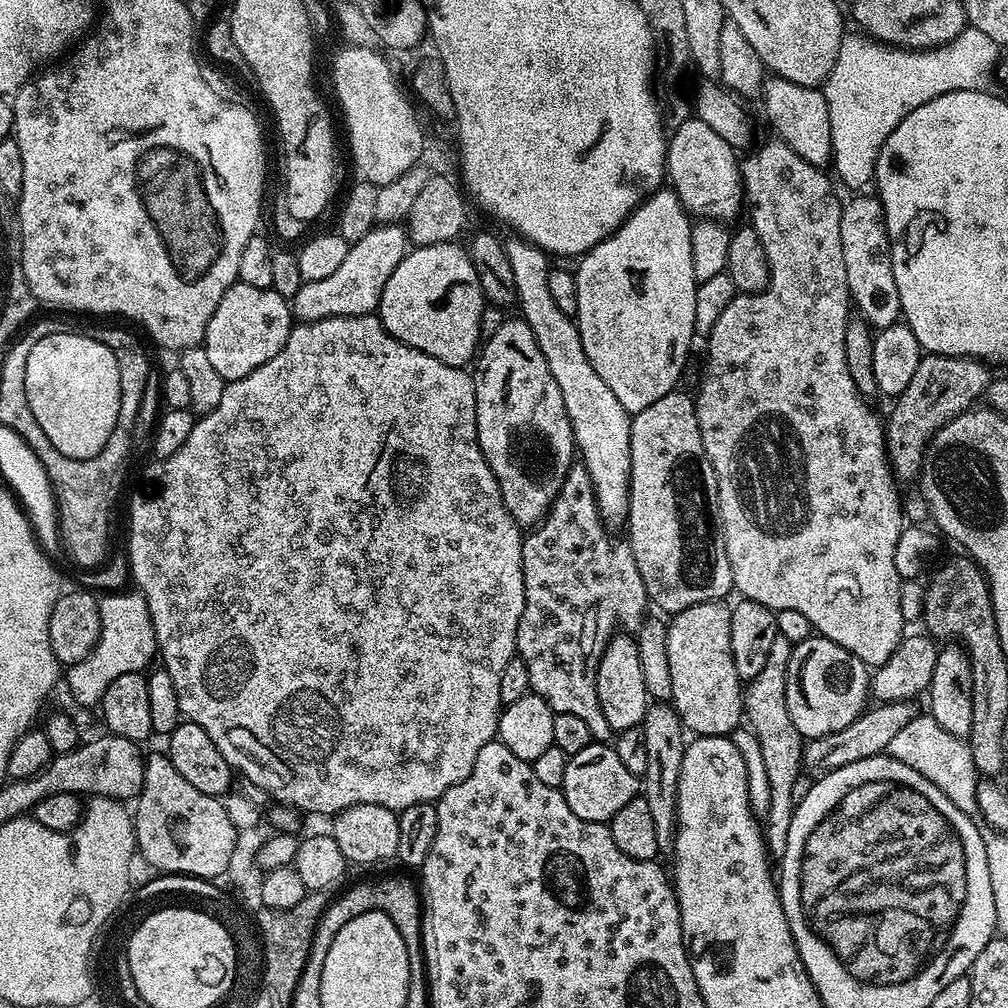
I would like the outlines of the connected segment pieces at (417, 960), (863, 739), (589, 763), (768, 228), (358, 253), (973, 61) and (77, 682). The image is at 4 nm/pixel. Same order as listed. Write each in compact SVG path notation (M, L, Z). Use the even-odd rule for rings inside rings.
M396 876L393 880L376 880L373 884L356 884L345 896L337 895L324 910L324 916L316 926L316 937L312 945L316 948L328 948L336 937L338 929L344 925L347 917L357 916L370 910L386 913L398 926L398 934L402 934L402 942L406 942L406 954L410 954L410 990L409 998L420 998L422 992L428 992L428 981L424 967L424 946L422 943L422 896L404 876Z
M911 700L873 703L858 718L854 718L850 726L845 726L843 730L838 730L834 734L807 741L804 746L804 768L813 768L816 774L823 774L834 768L850 766L850 762L862 762L862 758L881 755L890 746L890 738L894 738L894 734L898 734L898 730L902 730L906 722L918 715L916 706Z
M594 742L586 746L586 750L578 750L578 754L568 757L562 791L570 810L574 810L578 818L607 824L614 814L618 814L618 810L622 810L622 806L626 806L626 802L630 802L630 798L641 795L642 780L626 770L611 743Z
M778 138L761 146L757 152L749 151L740 166L740 178L744 186L746 208L752 211L752 227L766 250L770 278L760 292L737 294L718 314L718 322L706 333L708 357L704 360L704 377L700 380L700 393L695 393L698 430L702 434L702 446L714 466L716 475L716 502L718 523L722 529L726 554L730 558L732 583L735 591L745 600L753 600L778 613L782 610L798 610L806 614L813 629L830 642L842 646L854 654L863 664L879 666L894 654L906 635L906 622L898 603L901 578L894 566L894 546L904 533L906 517L902 507L902 495L896 487L898 481L888 465L888 451L884 446L885 421L871 408L869 401L854 386L850 369L846 367L846 326L850 319L850 297L846 282L846 262L842 262L842 234L840 210L842 200L836 197L824 168L815 168L806 158L798 158L790 146Z
M399 223L372 227L360 240L349 247L338 270L327 278L305 280L298 294L290 297L290 307L297 321L307 322L335 316L371 316L379 309L382 290L394 274L398 262L410 251L407 231Z
M966 26L963 31L959 33L950 43L940 45L936 48L928 49L906 49L897 45L883 44L880 41L873 40L864 34L856 34L860 36L852 36L852 34L845 35L842 42L842 46L839 47L838 58L835 60L834 70L828 75L823 85L822 91L826 98L827 105L829 107L830 115L830 130L831 130L831 148L832 158L831 165L834 166L837 176L848 186L856 188L858 186L868 185L873 181L876 170L876 160L880 153L881 147L885 144L886 138L892 133L898 126L899 122L903 118L906 118L907 114L912 113L914 110L926 102L932 101L936 97L940 97L944 93L961 92L962 90L970 90L971 92L988 92L995 95L1000 88L999 81L997 79L997 66L1002 56L1001 45L998 45L992 38L987 37L982 30Z
M121 590L99 597L100 637L94 650L82 662L71 665L68 672L68 688L80 704L99 705L106 694L106 686L121 674L147 669L157 655L154 622L146 606L146 598L138 590Z

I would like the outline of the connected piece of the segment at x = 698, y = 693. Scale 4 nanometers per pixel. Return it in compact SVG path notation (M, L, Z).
M711 600L675 613L667 621L666 654L670 654L670 678L674 682L670 703L680 715L685 729L696 736L731 737L732 731L742 724L744 693L740 676L734 670L734 654L730 654L731 613L731 607L727 603Z

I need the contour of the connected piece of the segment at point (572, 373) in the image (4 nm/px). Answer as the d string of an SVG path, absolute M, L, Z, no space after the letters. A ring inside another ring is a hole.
M512 234L509 237L504 240L504 249L506 258L510 258L510 271L514 274L519 315L528 323L530 330L534 330L538 350L542 350L542 358L546 358L546 366L550 366L550 374L554 374L558 390L562 390L562 402L570 418L574 448L584 469L590 474L600 519L608 526L623 525L628 518L632 416L622 402L614 398L614 390L598 378L594 366L590 366L590 358L586 358L586 350L582 350L582 338L575 319L562 314L562 309L554 302L550 294L552 268L548 264L549 253L522 236Z

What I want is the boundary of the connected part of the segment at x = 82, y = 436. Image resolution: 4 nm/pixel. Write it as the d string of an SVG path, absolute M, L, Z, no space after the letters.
M73 330L70 333L50 334L35 345L26 369L26 398L31 398L34 418L42 426L42 434L50 438L54 450L66 454L66 458L85 460L94 458L106 446L114 426L120 421L120 387L118 386L118 362L116 352L102 346L87 334Z

